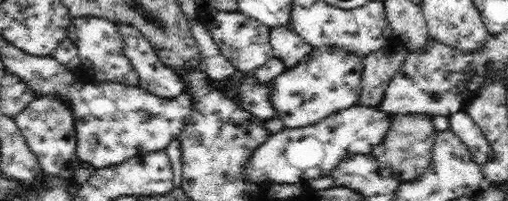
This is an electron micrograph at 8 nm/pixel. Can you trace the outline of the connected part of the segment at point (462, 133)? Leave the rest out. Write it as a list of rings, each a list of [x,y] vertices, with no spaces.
[[[460,110],[448,116],[450,130],[462,139],[471,152],[474,162],[482,165],[491,159],[491,146],[481,128],[468,112]]]

